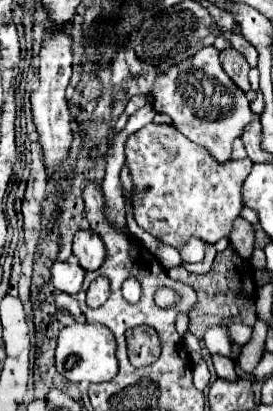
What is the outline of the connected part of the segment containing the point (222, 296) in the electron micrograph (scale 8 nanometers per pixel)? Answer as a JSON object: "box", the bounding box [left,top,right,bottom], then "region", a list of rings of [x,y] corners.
{"box":[167,247,255,339],"region":[[[227,247],[223,253],[215,257],[215,263],[207,275],[195,275],[189,273],[187,269],[171,269],[167,271],[171,279],[189,283],[197,291],[197,305],[189,313],[189,331],[197,337],[203,339],[205,331],[215,327],[215,325],[225,325],[225,323],[235,323],[241,321],[249,327],[255,325],[255,279],[253,279],[253,267],[249,261],[241,259],[231,247]]]}

